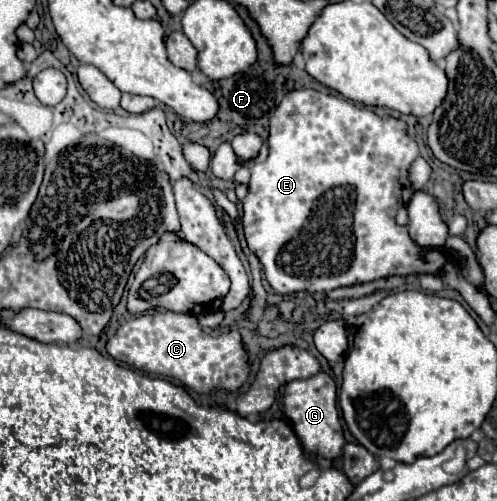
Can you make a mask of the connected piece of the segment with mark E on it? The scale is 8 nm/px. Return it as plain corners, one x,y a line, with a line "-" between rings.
301,88
301,90
291,90
283,96
281,104
275,108
275,114
269,120
269,138
267,138
267,146
269,146
269,156
263,164
255,164
251,168
251,182
249,182
249,194
243,200
243,216
241,216
241,224
243,224
243,232
245,232
245,240
249,250
259,258
259,262
263,264
265,270
265,278
267,282
279,292
279,294
293,294
293,292
329,292
333,288
339,286
355,286
355,284
363,284
363,282
373,282
379,278
389,278
389,276
409,276
409,274
443,274
445,272
445,264
453,262
457,264
457,252
451,248
421,248
417,246
411,236
407,234
405,226
399,226
395,222
395,214
399,208
407,206
407,202
413,196
413,188
411,188
411,180
409,180
409,166
415,162
415,158
419,156
419,146
413,138
409,138
407,134
407,124
399,118
387,116
381,118
377,116
373,110
369,108
359,108
353,102
345,100
345,98
337,98
331,94
323,94
319,90
313,88

